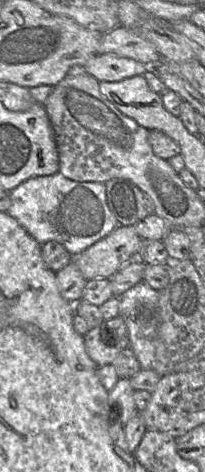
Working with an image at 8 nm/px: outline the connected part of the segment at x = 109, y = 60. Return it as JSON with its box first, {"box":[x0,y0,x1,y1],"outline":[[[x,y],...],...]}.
{"box":[83,54,148,82],"outline":[[[97,54],[83,66],[85,71],[99,82],[119,82],[121,80],[143,75],[148,66],[130,58],[115,54]]]}

